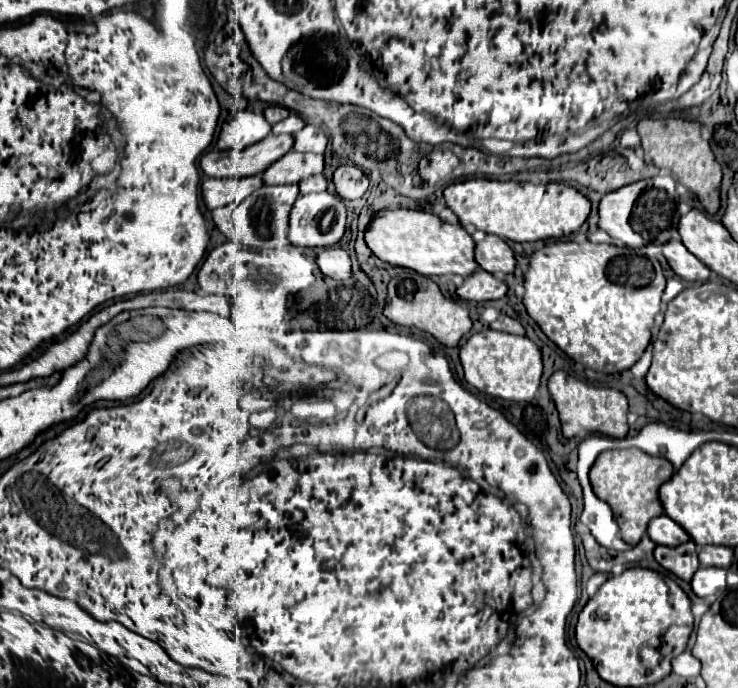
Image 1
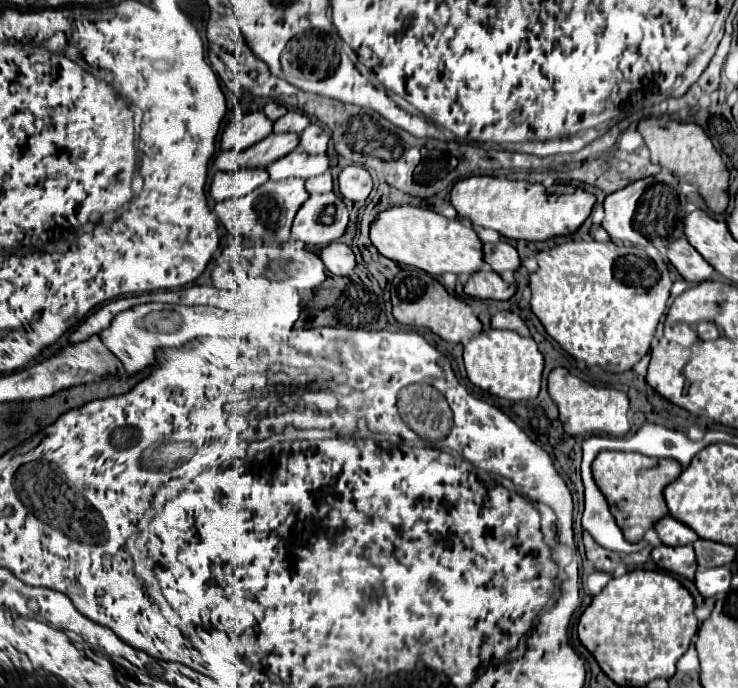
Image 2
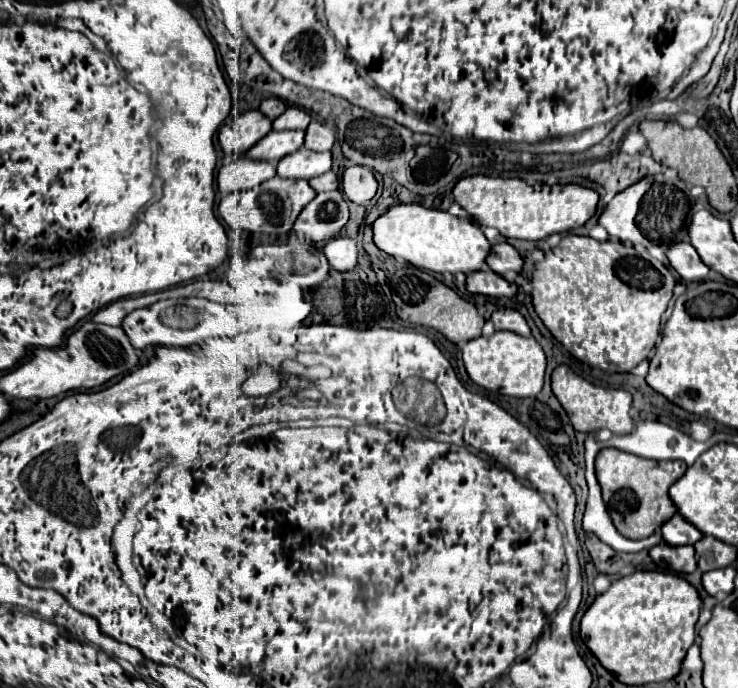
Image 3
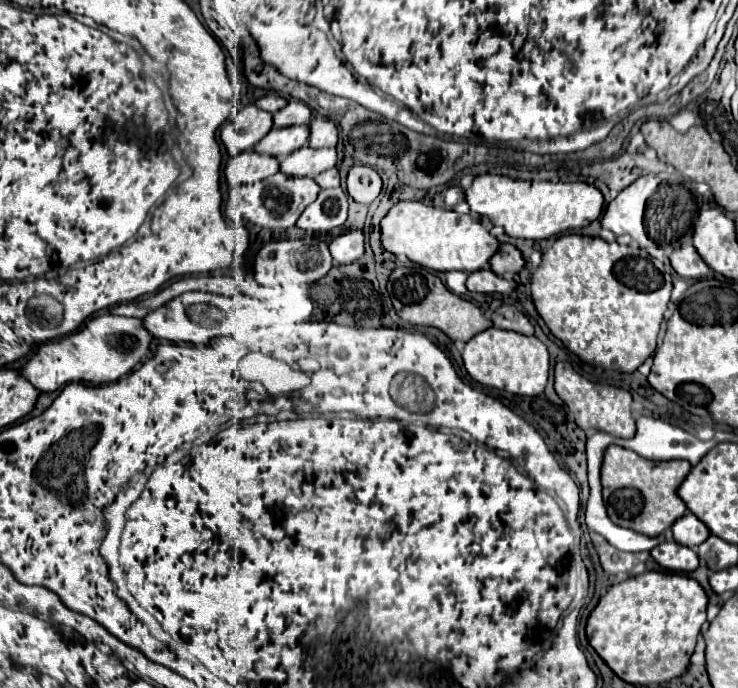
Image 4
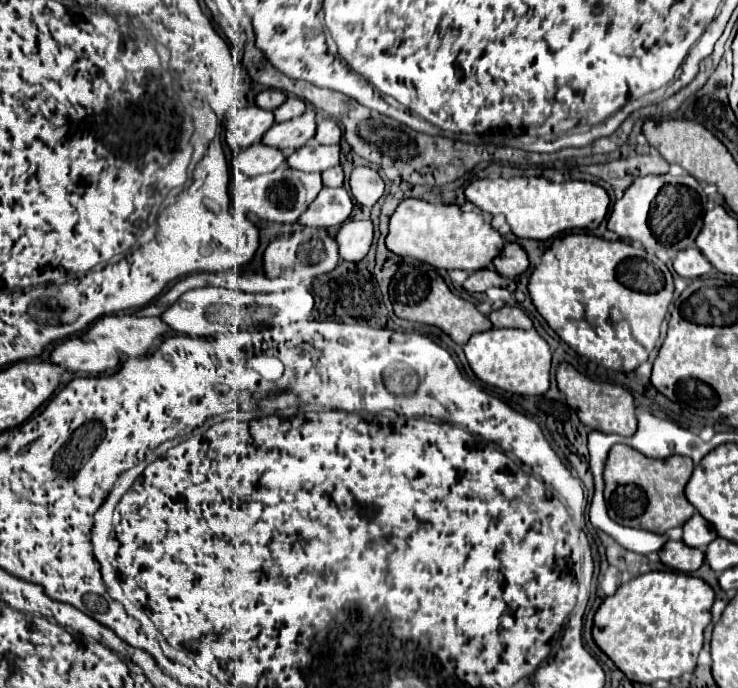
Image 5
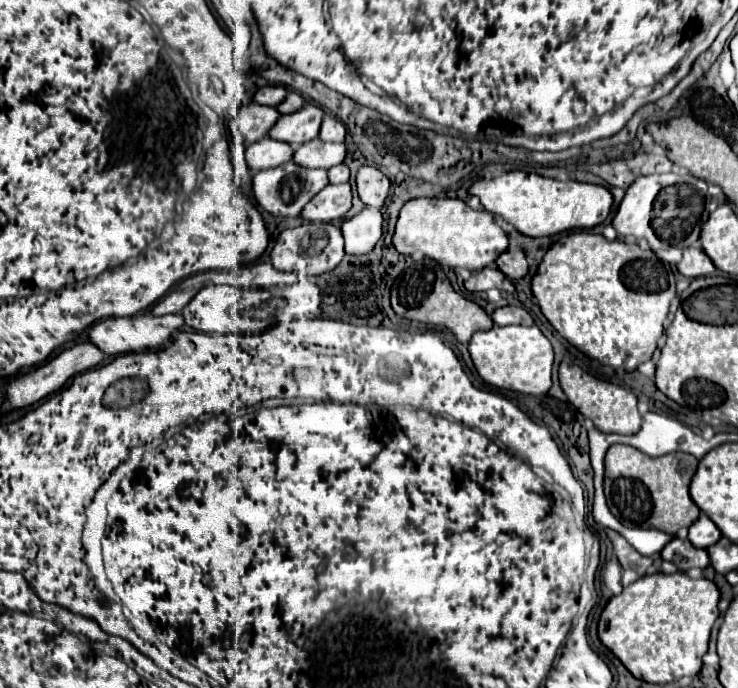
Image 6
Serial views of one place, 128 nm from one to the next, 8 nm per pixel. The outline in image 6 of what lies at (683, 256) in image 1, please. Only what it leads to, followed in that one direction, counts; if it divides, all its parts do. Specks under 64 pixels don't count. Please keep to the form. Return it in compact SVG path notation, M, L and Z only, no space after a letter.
M696 242L688 248L684 248L684 258L678 262L678 270L688 278L698 278L698 276L714 274L716 266L706 256L706 252L700 248L700 244Z

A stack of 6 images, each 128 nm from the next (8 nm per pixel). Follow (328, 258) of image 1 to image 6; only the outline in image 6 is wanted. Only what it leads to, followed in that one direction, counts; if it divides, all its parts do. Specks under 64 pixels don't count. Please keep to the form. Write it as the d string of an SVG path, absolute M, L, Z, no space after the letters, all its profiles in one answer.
M364 208L350 220L344 220L342 234L346 242L346 254L368 254L382 238L382 226L384 216L376 208Z

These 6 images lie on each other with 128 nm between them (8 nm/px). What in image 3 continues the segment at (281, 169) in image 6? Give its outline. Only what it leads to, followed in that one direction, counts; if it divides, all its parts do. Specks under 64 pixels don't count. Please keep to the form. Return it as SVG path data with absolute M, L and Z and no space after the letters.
M274 176L272 180L266 180L264 184L260 184L260 192L244 190L238 194L224 196L218 208L220 208L220 216L234 230L266 232L272 236L280 236L280 234L286 234L292 230L298 214L314 196L316 196L316 192L308 184L308 180L284 180L280 176Z

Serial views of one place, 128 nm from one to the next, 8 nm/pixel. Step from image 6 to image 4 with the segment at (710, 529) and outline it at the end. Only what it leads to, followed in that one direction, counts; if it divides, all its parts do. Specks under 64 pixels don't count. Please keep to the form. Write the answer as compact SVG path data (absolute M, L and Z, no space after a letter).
M684 514L680 520L676 520L676 524L672 526L672 532L674 532L674 538L680 542L680 544L684 544L684 546L688 546L688 548L692 548L692 550L696 550L704 540L708 540L708 536L710 536L710 530L706 528L706 524L704 522L700 522L694 514Z

